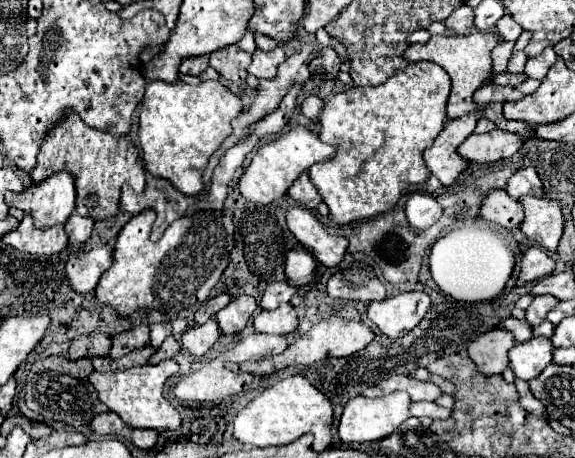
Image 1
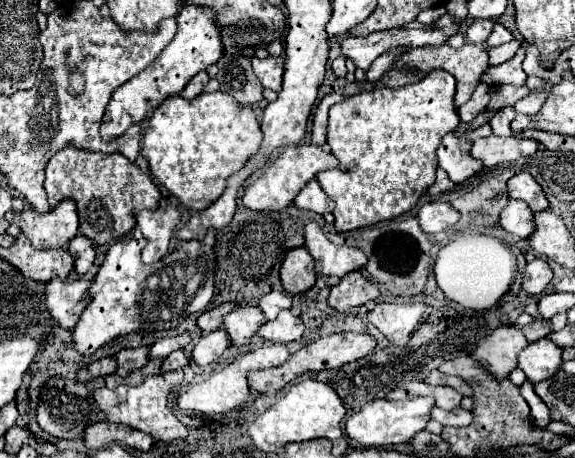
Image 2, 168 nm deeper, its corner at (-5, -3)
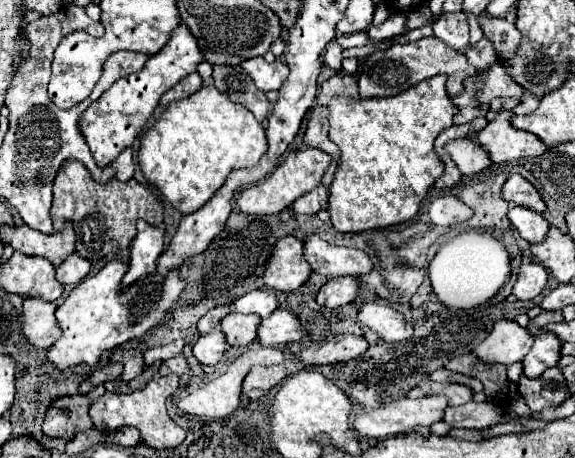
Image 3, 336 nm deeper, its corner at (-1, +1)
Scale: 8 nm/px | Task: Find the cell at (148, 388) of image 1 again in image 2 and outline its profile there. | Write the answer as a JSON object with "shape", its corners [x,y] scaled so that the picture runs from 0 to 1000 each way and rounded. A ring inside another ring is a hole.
{"shape":[[[311,803],[311,808],[290,812],[290,817],[256,821],[242,843],[207,843],[200,852],[190,852],[186,843],[179,843],[165,856],[165,878],[186,904],[190,921],[217,926],[217,930],[228,930],[235,939],[245,939],[245,943],[266,952],[270,961],[297,965],[297,961],[325,952],[325,934],[311,921],[311,913],[297,895],[290,895],[294,852],[315,834],[318,834],[318,808]]]}

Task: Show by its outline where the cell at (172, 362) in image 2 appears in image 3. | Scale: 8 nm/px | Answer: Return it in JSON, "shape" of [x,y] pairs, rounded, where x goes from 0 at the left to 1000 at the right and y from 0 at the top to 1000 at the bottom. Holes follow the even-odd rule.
{"shape":[[[315,773],[304,777],[304,782],[287,786],[287,790],[280,795],[280,803],[277,803],[277,817],[280,817],[280,821],[294,821],[294,817],[318,821],[318,817],[325,817],[325,812],[329,812],[329,795],[325,795],[325,786],[322,786]]]}

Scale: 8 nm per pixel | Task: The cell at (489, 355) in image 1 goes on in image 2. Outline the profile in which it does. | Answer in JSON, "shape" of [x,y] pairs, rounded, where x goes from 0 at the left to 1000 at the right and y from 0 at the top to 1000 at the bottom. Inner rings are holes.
{"shape":[[[868,712],[823,769],[823,786],[840,795],[840,803],[850,808],[857,821],[864,821],[864,830],[875,830],[899,799],[899,773],[917,751],[920,747],[903,716]]]}

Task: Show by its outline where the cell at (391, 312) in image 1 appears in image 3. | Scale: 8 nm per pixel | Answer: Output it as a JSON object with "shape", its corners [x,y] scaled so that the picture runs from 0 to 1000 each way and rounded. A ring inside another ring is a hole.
{"shape":[[[652,659],[631,664],[624,677],[624,703],[635,707],[652,729],[659,729],[670,747],[701,747],[718,734],[718,725],[708,725],[701,686],[694,686],[680,668],[666,668]]]}

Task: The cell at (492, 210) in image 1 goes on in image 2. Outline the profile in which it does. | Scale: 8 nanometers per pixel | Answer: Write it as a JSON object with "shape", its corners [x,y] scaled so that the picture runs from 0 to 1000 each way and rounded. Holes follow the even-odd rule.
{"shape":[[[885,437],[868,472],[868,493],[903,520],[927,511],[927,463],[910,437]]]}

